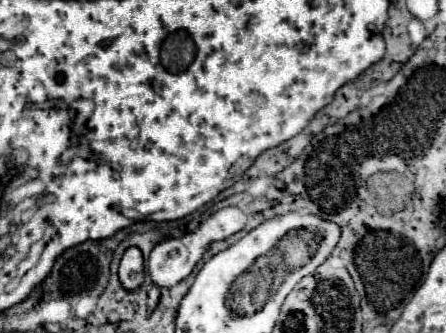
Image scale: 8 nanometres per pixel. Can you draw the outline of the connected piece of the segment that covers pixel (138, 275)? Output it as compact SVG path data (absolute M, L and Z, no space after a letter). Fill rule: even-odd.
M128 248L122 256L120 262L120 270L118 270L118 278L120 284L124 286L124 290L134 292L142 286L144 280L144 258L138 248Z

